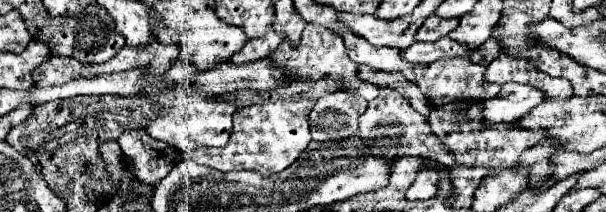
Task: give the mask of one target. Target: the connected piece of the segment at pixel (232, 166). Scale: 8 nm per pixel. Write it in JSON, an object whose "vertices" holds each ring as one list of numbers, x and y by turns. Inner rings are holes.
{"vertices":[[313,97,307,99,277,99,269,105,239,107,233,113,233,131,229,143,223,149,205,149,203,159,197,163,215,167,219,171,259,171,263,175,281,173,311,143,309,133,309,113,315,105]]}

